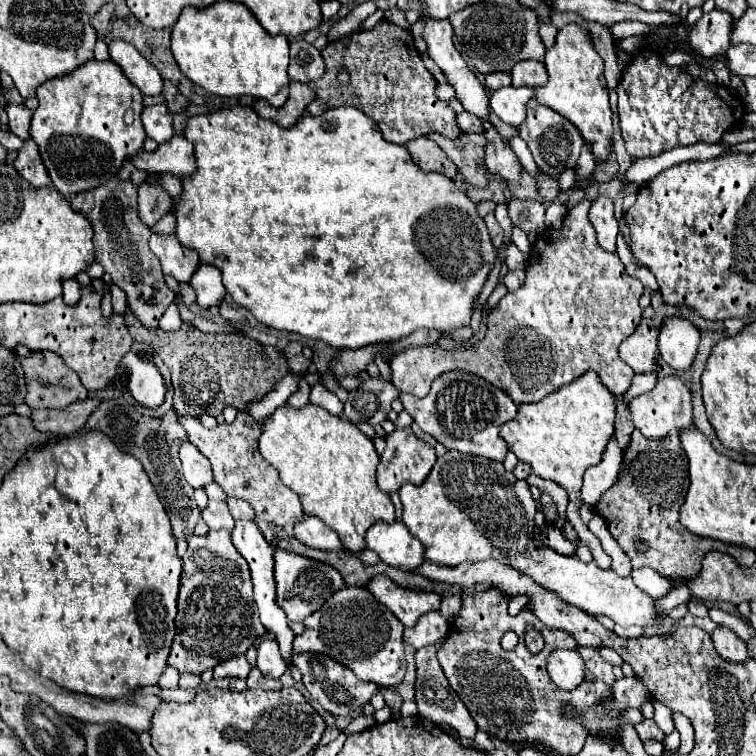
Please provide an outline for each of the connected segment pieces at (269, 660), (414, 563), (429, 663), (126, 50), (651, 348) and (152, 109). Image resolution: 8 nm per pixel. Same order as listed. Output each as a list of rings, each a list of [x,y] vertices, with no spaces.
[[[275,640],[261,642],[261,646],[257,650],[257,668],[267,678],[281,678],[281,674],[287,670],[287,664],[283,662],[279,644]]]
[[[377,522],[367,532],[367,548],[375,550],[381,562],[403,572],[415,572],[425,562],[425,546],[403,528],[403,522]]]
[[[437,644],[431,646],[423,646],[421,650],[415,652],[415,664],[417,664],[417,680],[415,680],[415,702],[419,706],[419,714],[423,718],[427,718],[429,722],[435,724],[447,724],[451,728],[455,728],[459,732],[459,736],[463,738],[475,738],[477,732],[477,724],[471,718],[469,710],[463,706],[463,702],[459,700],[459,696],[455,694],[455,690],[451,690],[437,658],[435,658],[435,650]]]
[[[113,40],[109,42],[109,56],[115,64],[121,66],[123,74],[143,92],[149,96],[161,94],[163,82],[157,72],[157,68],[145,60],[135,46],[131,46],[125,40]]]
[[[641,320],[635,332],[623,340],[619,346],[619,356],[633,372],[651,372],[655,370],[657,360],[657,328],[651,320]]]
[[[153,104],[143,108],[141,114],[145,132],[149,138],[157,140],[159,144],[167,142],[173,136],[173,126],[171,126],[171,112],[167,110],[165,104]]]

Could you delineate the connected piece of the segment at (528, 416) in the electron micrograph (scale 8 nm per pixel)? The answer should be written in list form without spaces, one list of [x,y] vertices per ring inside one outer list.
[[[589,370],[567,386],[561,386],[541,402],[521,404],[517,418],[501,426],[501,438],[509,450],[521,462],[527,462],[531,470],[547,480],[553,480],[569,490],[567,518],[571,524],[581,520],[581,480],[589,466],[601,462],[601,454],[613,434],[615,420],[615,396],[599,382],[599,376]]]

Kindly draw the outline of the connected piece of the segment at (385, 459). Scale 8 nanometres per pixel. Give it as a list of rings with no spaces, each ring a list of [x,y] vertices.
[[[397,428],[397,430],[393,430],[391,434],[387,434],[385,442],[387,442],[387,446],[385,446],[385,450],[381,454],[381,462],[377,466],[377,484],[379,484],[379,488],[383,492],[387,492],[387,494],[393,494],[405,482],[421,484],[427,478],[431,466],[435,464],[435,450],[433,450],[433,446],[429,446],[423,440],[419,440],[413,434],[411,428]]]

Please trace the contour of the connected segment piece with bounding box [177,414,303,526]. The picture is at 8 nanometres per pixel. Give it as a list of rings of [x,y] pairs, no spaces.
[[[177,414],[177,420],[183,426],[183,430],[189,434],[189,442],[209,458],[213,480],[225,490],[227,496],[247,500],[259,520],[279,526],[285,524],[293,526],[295,522],[299,522],[299,518],[303,516],[301,502],[287,486],[283,486],[283,482],[279,482],[277,470],[261,456],[259,452],[261,426],[255,422],[253,416],[237,414],[233,424],[215,426],[211,430],[203,428],[201,422],[189,414]]]

